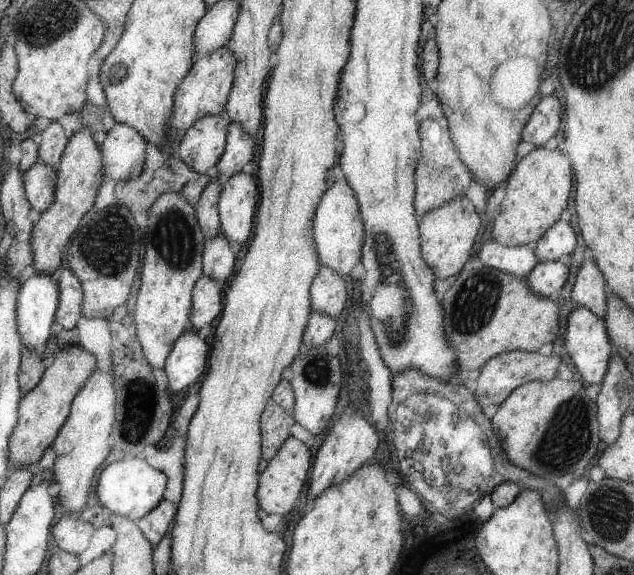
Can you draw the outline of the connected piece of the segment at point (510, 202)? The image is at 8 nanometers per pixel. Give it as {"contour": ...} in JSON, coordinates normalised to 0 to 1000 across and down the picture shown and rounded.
{"contour":[[[844,257],[826,273],[798,318],[798,343],[789,374],[776,391],[779,417],[798,428],[842,428],[883,383],[902,336],[902,290],[893,270],[877,259]]]}

